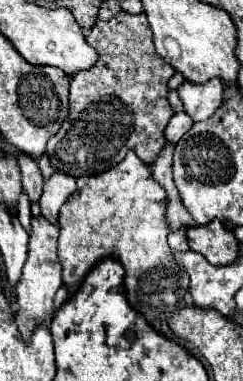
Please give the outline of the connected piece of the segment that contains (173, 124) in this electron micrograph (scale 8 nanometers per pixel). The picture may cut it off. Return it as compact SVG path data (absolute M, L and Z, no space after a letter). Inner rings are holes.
M182 111L182 113L176 113L172 119L170 119L170 123L168 123L168 127L166 127L166 131L164 131L164 137L166 137L166 143L168 145L176 145L178 141L180 141L180 137L192 127L192 119Z

